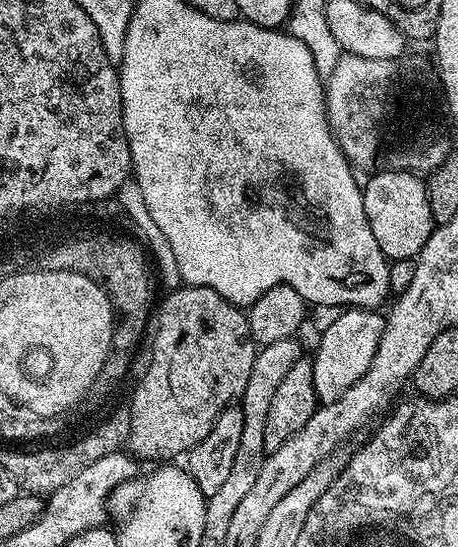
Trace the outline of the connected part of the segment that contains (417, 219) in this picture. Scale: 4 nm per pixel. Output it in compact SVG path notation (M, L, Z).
M393 170L371 174L367 187L362 189L364 213L368 213L368 225L372 225L376 245L380 245L387 260L413 260L424 249L424 241L428 241L436 226L428 203L427 180L409 170Z

